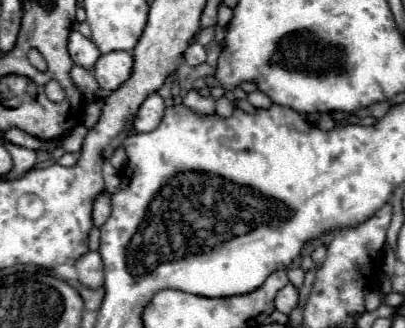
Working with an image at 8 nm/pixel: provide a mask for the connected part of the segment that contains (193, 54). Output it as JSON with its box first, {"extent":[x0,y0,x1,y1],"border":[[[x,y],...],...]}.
{"extent":[183,43,205,65],"border":[[[191,43],[183,57],[185,57],[187,65],[201,65],[201,63],[205,63],[205,49],[203,49],[203,45]]]}

